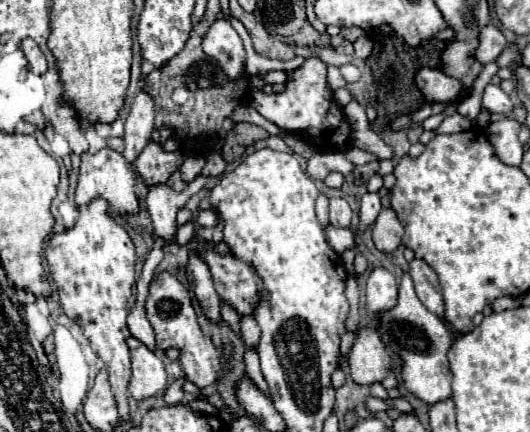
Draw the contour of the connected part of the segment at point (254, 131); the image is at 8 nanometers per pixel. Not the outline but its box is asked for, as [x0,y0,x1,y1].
[222,123,270,163]

